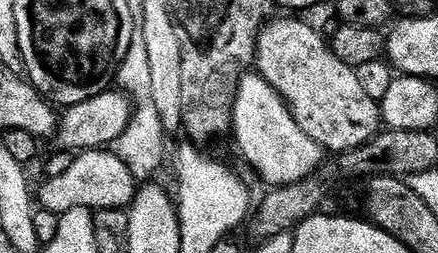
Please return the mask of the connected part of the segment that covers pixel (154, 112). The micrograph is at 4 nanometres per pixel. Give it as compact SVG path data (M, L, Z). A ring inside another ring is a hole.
M136 37L128 49L128 57L118 66L116 83L123 92L129 93L134 100L134 110L128 137L112 141L109 150L114 157L124 161L136 181L152 181L156 177L156 146L160 138L166 135L160 114L152 97L151 66L148 63L148 51L142 37Z

